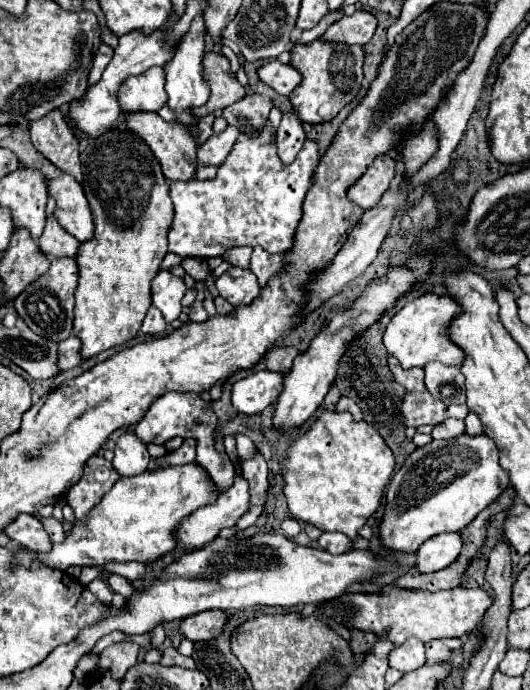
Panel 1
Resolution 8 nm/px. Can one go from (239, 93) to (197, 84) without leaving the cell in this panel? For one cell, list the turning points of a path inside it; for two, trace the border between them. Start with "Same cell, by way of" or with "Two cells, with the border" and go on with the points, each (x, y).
Two cells, with the border (198, 111), (202, 106), (205, 106), (205, 103), (208, 103), (210, 97), (210, 85), (205, 77), (203, 63), (206, 53)

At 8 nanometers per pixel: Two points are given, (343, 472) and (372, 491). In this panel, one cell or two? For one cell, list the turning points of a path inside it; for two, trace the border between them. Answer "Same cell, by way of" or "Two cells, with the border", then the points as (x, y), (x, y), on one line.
Same cell, by way of (373, 488)

